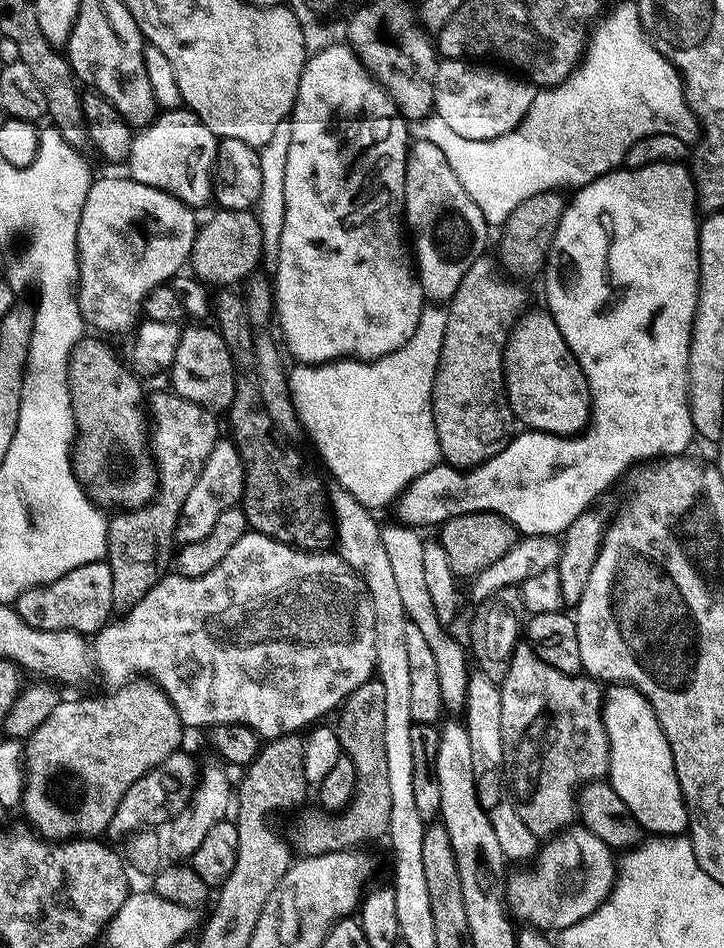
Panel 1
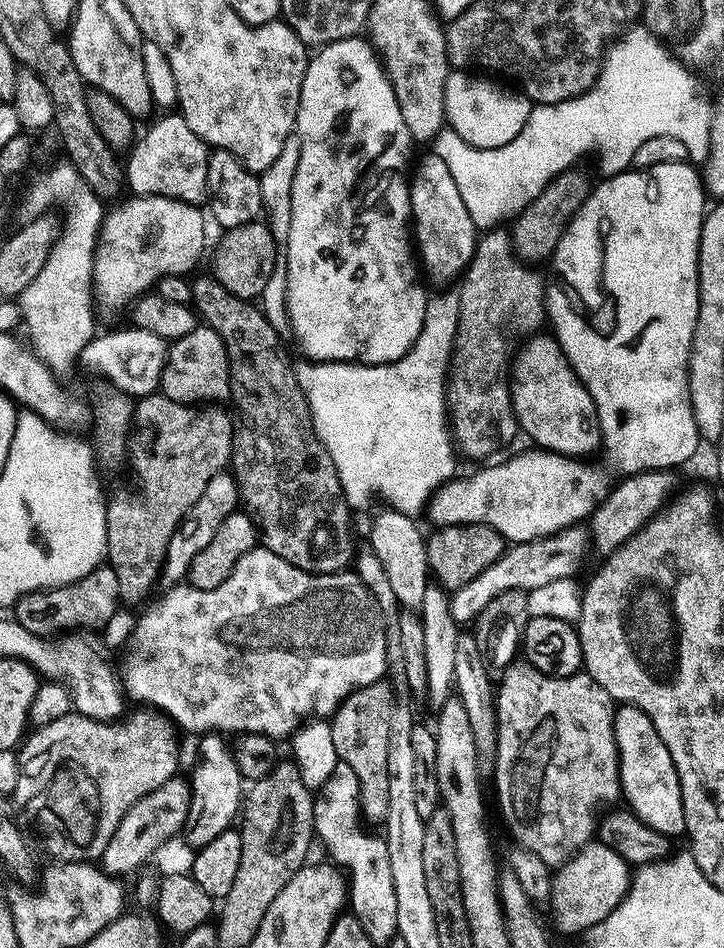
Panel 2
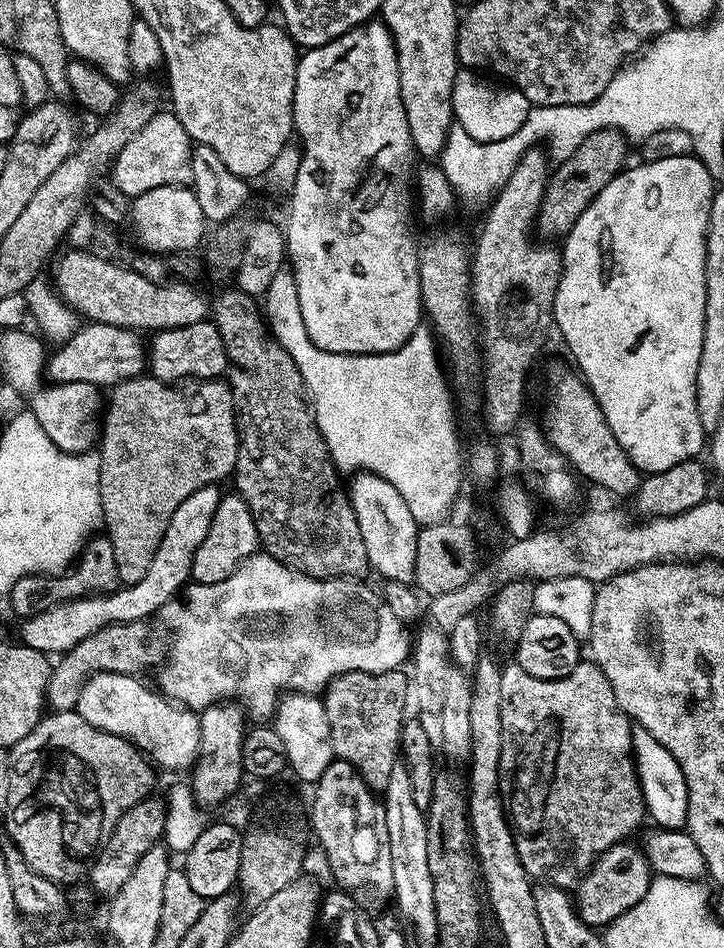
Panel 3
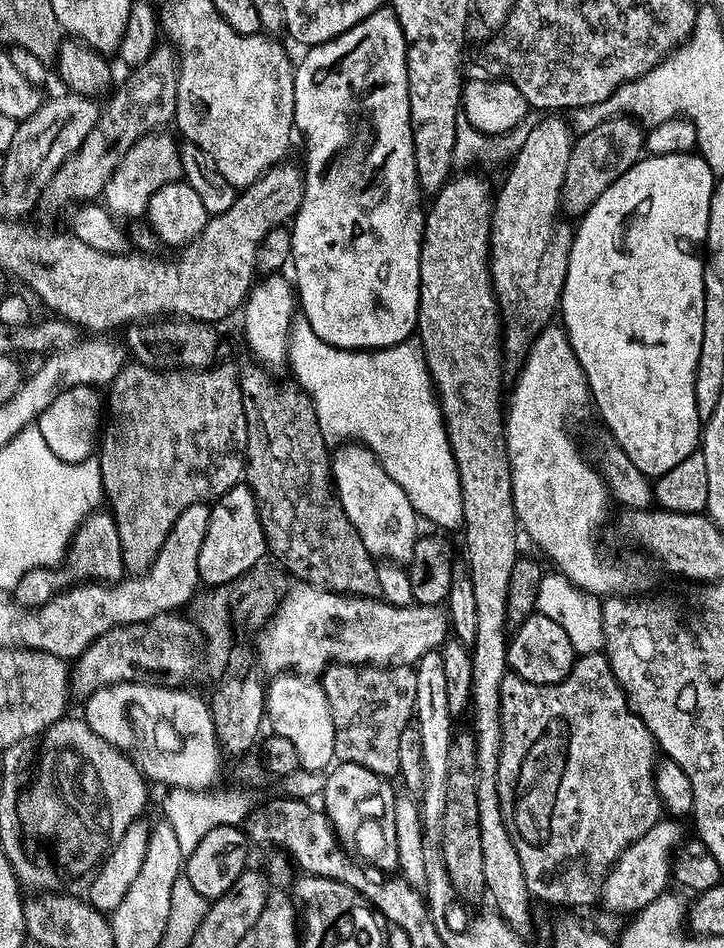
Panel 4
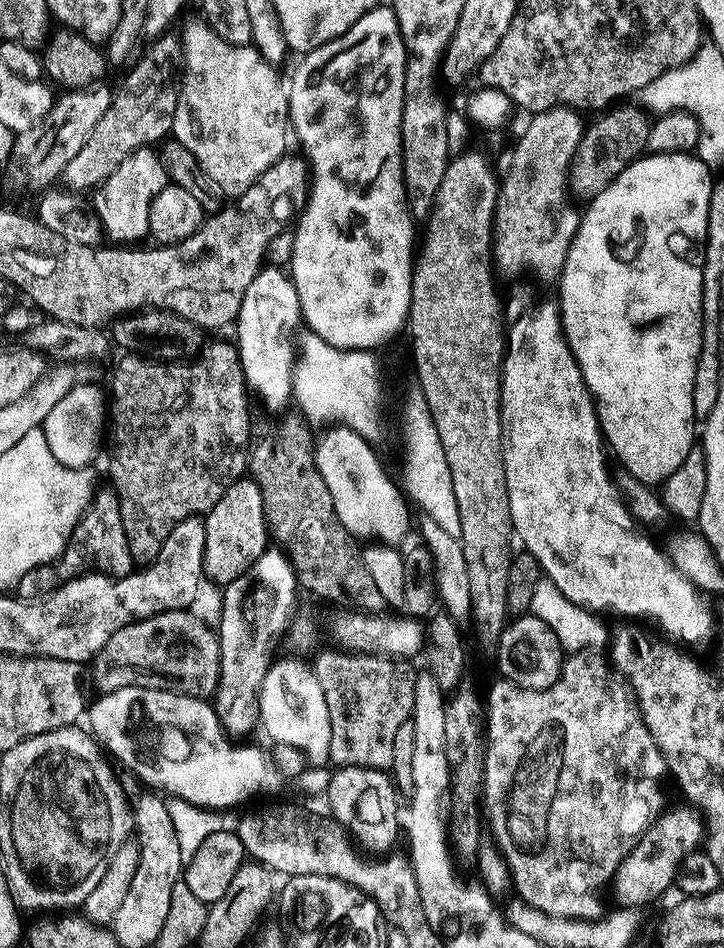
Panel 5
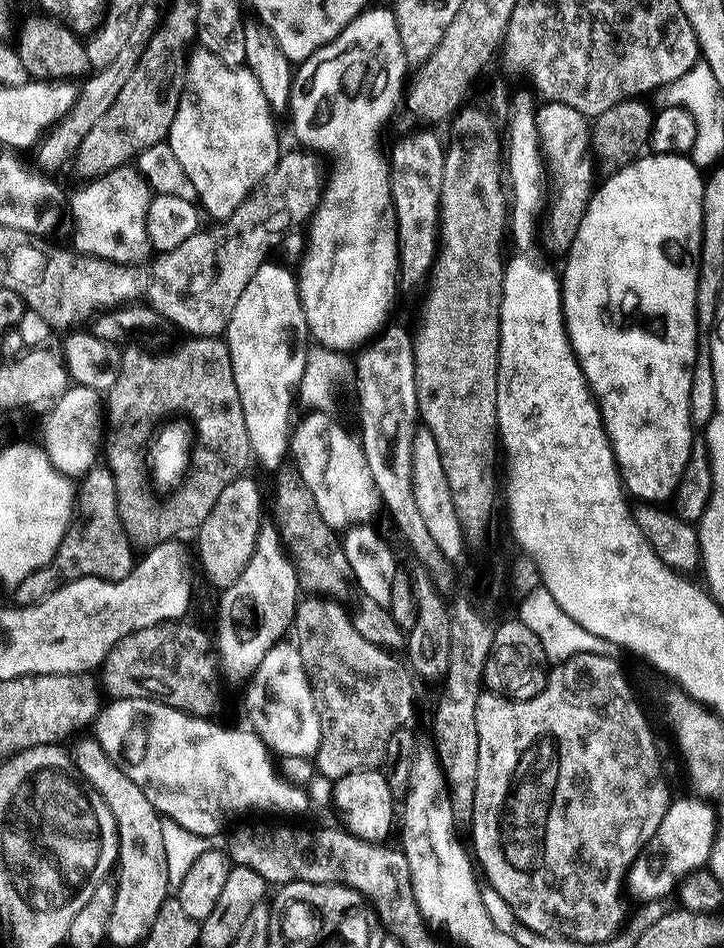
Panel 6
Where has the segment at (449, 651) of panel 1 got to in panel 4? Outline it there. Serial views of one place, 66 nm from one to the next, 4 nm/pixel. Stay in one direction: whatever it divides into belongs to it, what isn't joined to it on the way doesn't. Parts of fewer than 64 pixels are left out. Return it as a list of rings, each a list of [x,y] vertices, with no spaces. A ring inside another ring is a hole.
[[[348,442],[330,456],[332,483],[340,499],[346,518],[362,538],[366,550],[374,558],[388,562],[411,561],[418,535],[415,530],[417,516],[406,490],[386,474],[376,455],[359,442]]]

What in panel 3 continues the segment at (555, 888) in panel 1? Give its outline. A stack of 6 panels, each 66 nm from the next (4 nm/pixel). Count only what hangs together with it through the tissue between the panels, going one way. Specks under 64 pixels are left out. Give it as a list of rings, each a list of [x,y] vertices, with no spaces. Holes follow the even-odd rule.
[[[621,842],[596,857],[587,873],[589,876],[574,891],[574,907],[580,920],[593,930],[603,929],[623,912],[630,910],[652,884],[654,873],[648,866],[647,855],[630,845],[631,843]]]

